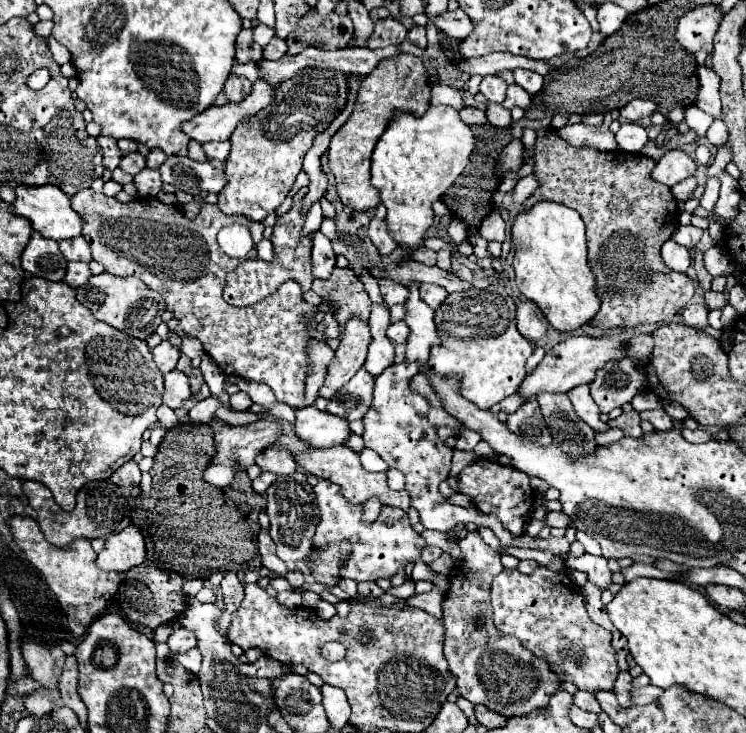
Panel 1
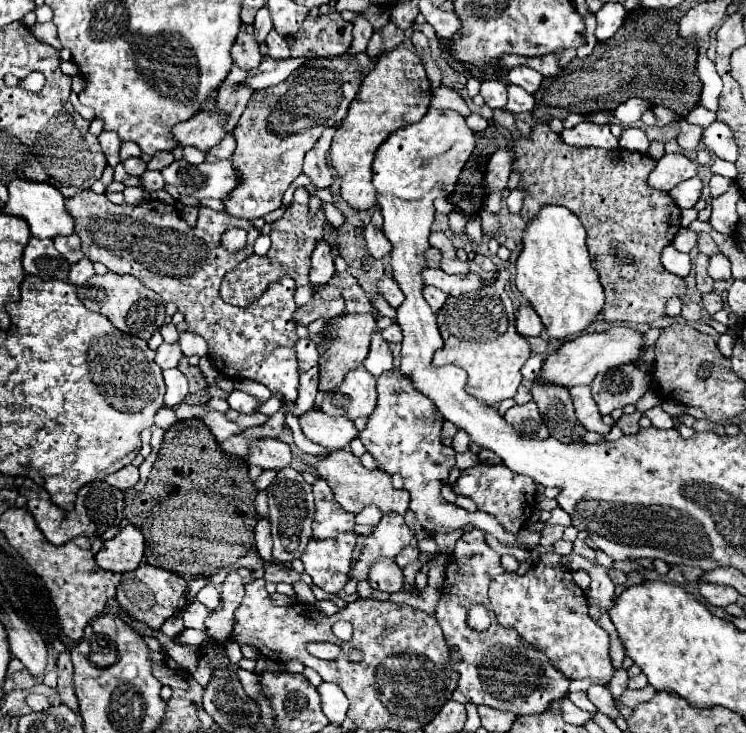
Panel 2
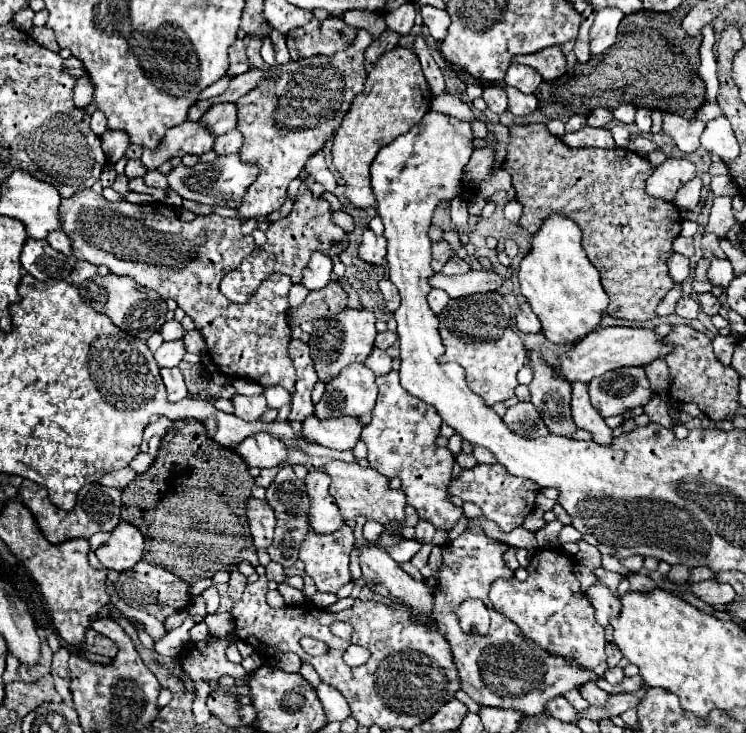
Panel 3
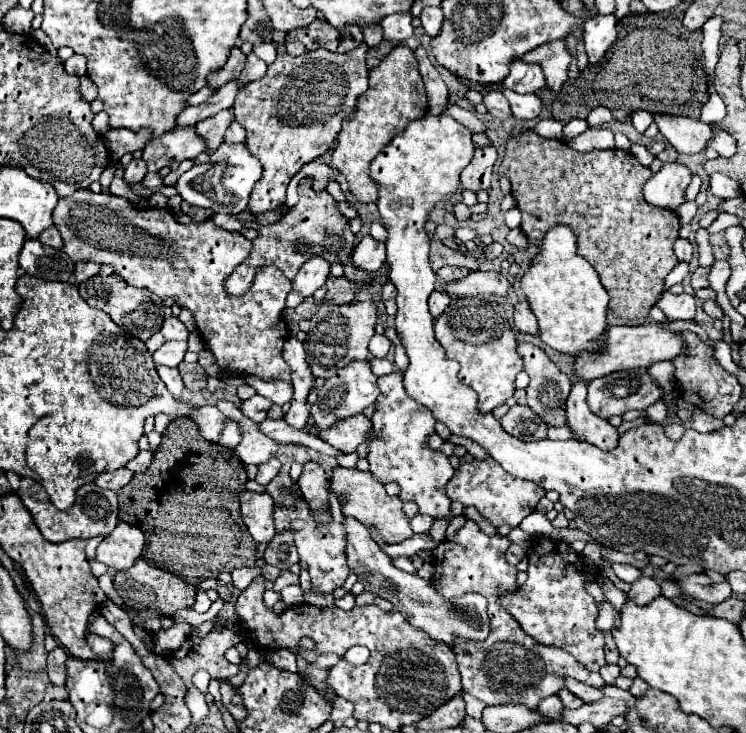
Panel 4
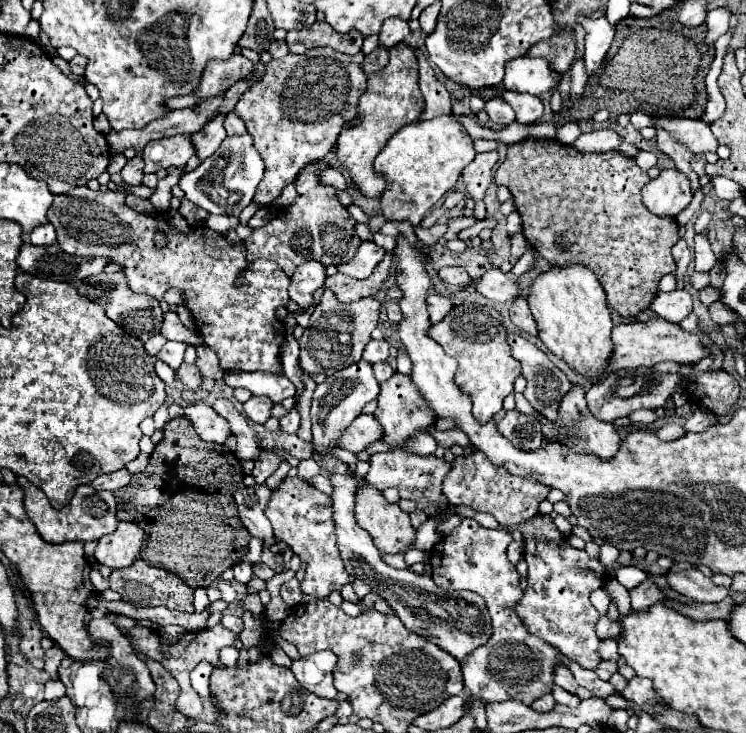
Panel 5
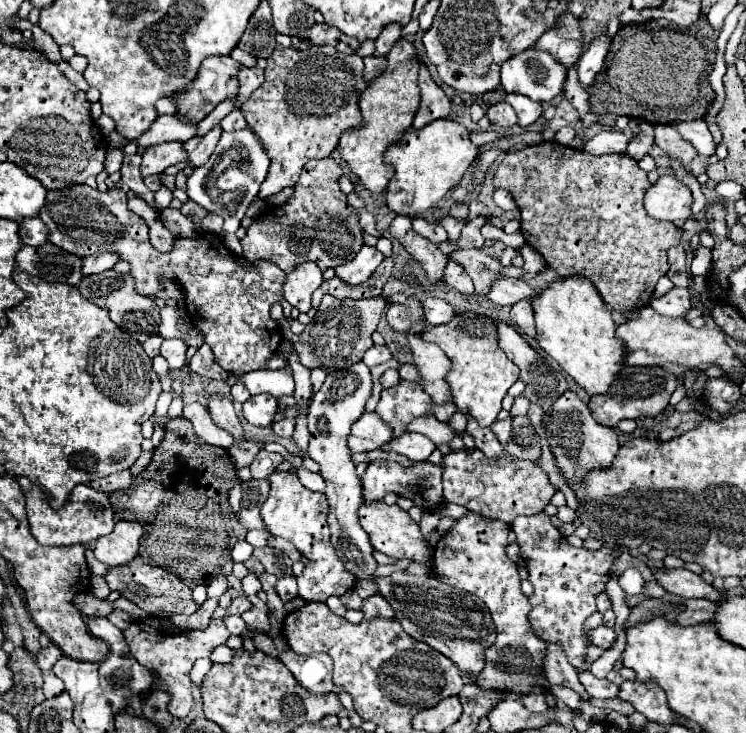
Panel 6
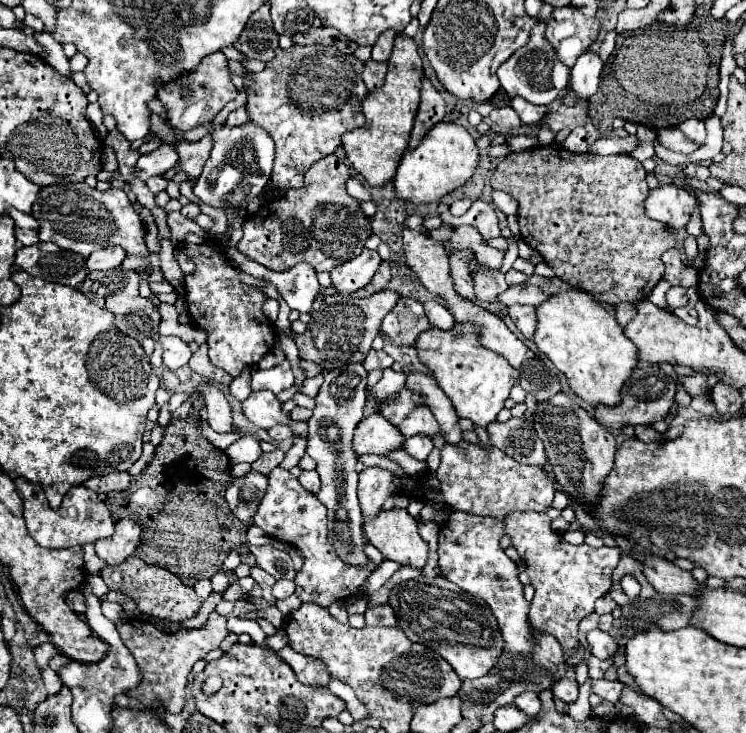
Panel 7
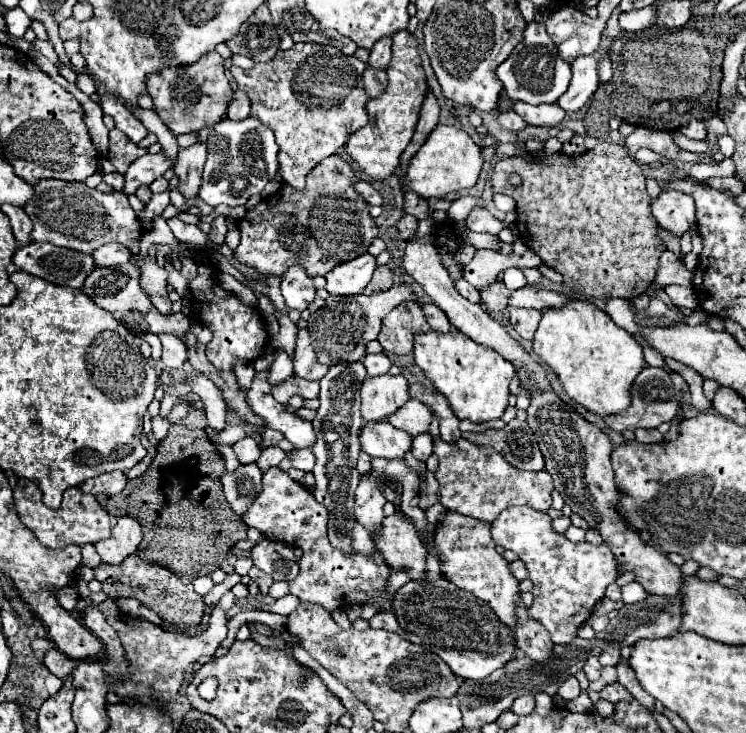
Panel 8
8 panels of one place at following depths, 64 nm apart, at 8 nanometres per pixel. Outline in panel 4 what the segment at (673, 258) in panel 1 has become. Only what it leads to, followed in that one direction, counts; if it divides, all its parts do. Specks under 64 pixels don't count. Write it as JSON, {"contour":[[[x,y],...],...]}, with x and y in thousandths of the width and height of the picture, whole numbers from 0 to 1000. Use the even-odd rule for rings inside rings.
{"contour":[[[909,357],[909,360],[901,366],[901,371],[893,377],[893,396],[895,396],[901,387],[914,385],[920,377],[922,377],[922,357]]]}

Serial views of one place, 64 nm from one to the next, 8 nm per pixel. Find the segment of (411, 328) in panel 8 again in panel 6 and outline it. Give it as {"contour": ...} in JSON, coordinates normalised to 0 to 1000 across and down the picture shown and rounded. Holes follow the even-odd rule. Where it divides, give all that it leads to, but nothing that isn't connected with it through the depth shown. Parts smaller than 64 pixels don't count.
{"contour":[[[525,401],[520,404],[523,415],[517,423],[520,442],[534,453],[566,453],[571,447],[566,415],[544,401]]]}

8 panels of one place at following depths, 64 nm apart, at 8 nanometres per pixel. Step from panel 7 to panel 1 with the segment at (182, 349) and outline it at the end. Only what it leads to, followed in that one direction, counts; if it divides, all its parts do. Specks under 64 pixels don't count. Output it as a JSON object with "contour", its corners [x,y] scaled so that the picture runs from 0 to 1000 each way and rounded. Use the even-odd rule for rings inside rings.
{"contour":[[[220,464],[209,475],[204,475],[204,486],[206,486],[206,494],[214,502],[214,508],[223,510],[223,508],[231,508],[236,502],[241,480],[228,467]]]}

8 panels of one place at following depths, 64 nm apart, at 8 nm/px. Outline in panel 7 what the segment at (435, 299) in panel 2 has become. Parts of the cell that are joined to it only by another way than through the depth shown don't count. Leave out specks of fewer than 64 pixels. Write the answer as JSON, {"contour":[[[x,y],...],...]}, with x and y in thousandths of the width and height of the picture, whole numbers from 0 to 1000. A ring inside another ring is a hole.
{"contour":[[[576,409],[576,412],[568,412],[568,423],[571,423],[571,431],[576,437],[576,445],[582,447],[606,447],[609,445],[609,437],[606,437],[606,428],[601,426],[601,420],[584,409]]]}

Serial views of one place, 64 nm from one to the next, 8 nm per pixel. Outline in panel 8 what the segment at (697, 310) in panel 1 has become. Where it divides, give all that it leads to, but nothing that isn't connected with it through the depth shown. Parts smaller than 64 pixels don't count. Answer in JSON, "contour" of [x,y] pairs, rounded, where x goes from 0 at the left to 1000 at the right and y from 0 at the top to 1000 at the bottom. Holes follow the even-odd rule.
{"contour":[[[895,390],[893,401],[895,401],[895,407],[898,407],[898,412],[903,417],[925,420],[925,423],[936,420],[936,409],[933,409],[933,401],[930,401],[928,393],[920,393],[920,390]]]}

